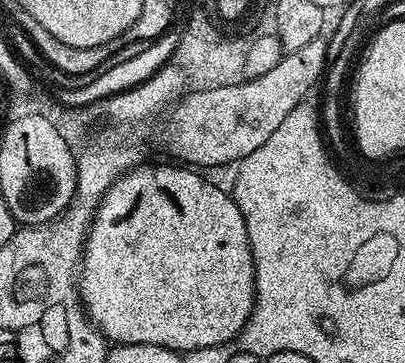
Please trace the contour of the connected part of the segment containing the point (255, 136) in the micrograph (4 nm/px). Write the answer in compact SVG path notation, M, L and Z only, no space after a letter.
M326 34L313 37L309 45L301 45L301 49L293 49L284 54L283 60L256 79L244 78L242 83L225 85L224 87L204 87L202 89L191 89L186 92L174 104L175 107L167 115L167 124L163 127L163 135L167 138L167 147L176 155L178 162L190 165L195 169L203 167L223 167L226 163L238 164L239 160L249 157L253 149L261 149L265 141L297 109L297 105L308 98L307 95L315 87L315 82L324 78L329 66L329 55L327 57Z

